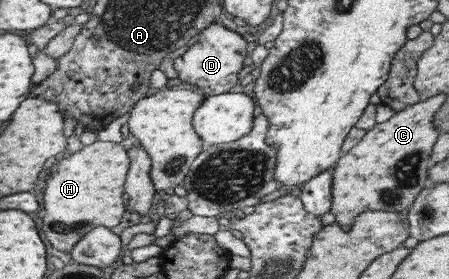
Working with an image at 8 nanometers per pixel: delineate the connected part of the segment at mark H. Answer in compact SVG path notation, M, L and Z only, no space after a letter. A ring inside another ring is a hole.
M97 139L57 162L57 170L47 180L43 192L45 224L55 224L55 232L65 234L55 240L55 250L70 252L78 238L93 227L113 228L118 224L121 214L126 211L121 196L129 163L121 144Z

